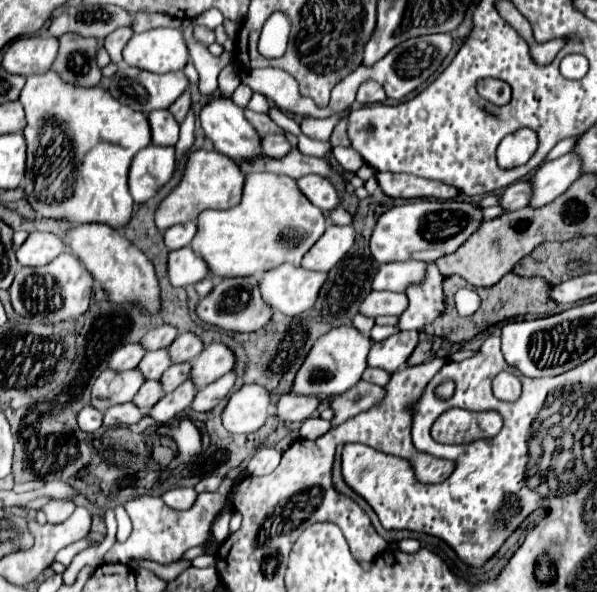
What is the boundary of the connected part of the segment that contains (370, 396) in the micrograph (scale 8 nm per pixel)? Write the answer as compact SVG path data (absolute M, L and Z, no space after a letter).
M358 381L354 387L350 387L346 393L330 397L330 409L334 411L332 417L332 427L338 427L340 423L344 423L344 419L350 419L354 415L358 415L360 411L366 411L370 407L374 407L374 403L382 401L386 395L384 387L380 385L372 385L368 381Z

